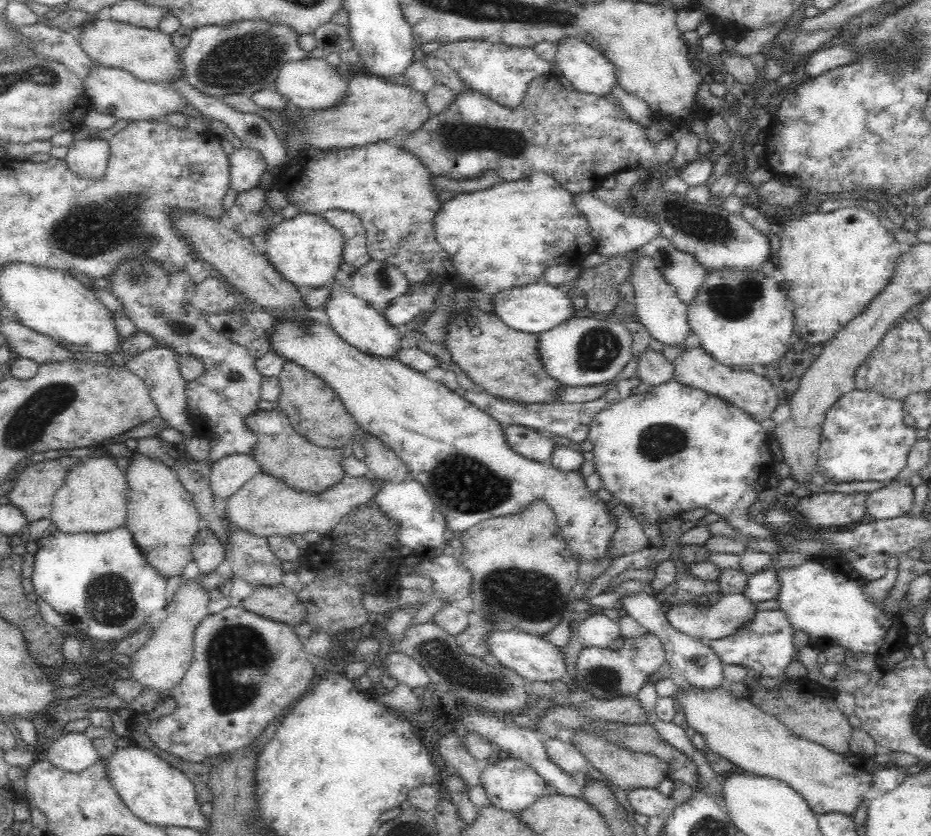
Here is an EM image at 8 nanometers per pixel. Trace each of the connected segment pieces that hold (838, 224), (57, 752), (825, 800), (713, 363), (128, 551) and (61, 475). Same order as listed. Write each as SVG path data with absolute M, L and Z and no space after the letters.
M847 206L827 213L817 211L816 213L802 215L798 219L792 220L792 222L788 222L788 224L784 226L784 232L780 234L780 242L776 244L774 252L778 255L776 264L778 268L780 268L780 272L777 272L777 274L780 274L779 277L784 281L784 291L794 305L794 312L796 314L796 318L794 319L794 338L791 341L791 345L795 342L804 342L804 344L808 346L816 347L822 344L822 342L826 343L832 340L832 338L835 338L835 335L839 331L842 331L846 327L846 324L851 322L850 320L852 320L852 318L856 318L859 313L864 312L870 302L886 288L886 285L890 282L890 278L894 276L898 258L903 249L904 247L894 238L894 232L887 230L882 226L876 215L864 208Z
M69 728L53 740L44 757L54 766L68 772L84 770L100 758L94 743L84 732Z
M685 684L684 687L678 688L673 698L678 700L676 708L683 710L688 726L703 735L707 750L714 751L728 761L732 761L739 770L745 773L785 782L806 799L810 809L817 816L827 813L841 813L854 817L860 803L867 803L865 801L866 794L873 787L872 770L880 767L872 761L870 756L834 752L816 742L793 735L776 717L766 714L758 706L752 704L748 697L732 695L728 686L724 687L723 685L714 688L714 690L704 690L703 688L694 688L691 684Z
M702 347L689 348L682 351L673 361L673 378L692 388L703 390L708 394L738 407L761 424L771 424L770 415L778 406L776 389L766 377L762 377L746 367L728 367L718 362Z
M126 524L116 530L100 533L62 534L54 526L49 528L52 530L44 532L38 542L34 572L30 577L35 589L34 597L36 594L36 597L48 603L65 622L77 628L82 636L95 642L119 641L138 631L155 610L167 607L166 576L159 574L146 561Z
M62 456L57 459L48 459L43 462L22 464L14 478L14 487L8 492L7 497L9 502L24 513L24 517L29 523L50 518L55 492L62 486L68 469L77 460L78 458L74 456Z

